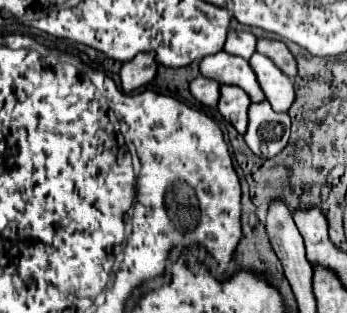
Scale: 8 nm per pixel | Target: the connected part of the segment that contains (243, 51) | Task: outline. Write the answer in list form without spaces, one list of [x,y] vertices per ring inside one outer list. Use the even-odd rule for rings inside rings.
[[[229,30],[223,50],[227,54],[235,54],[235,56],[241,56],[241,58],[249,60],[253,56],[253,52],[255,52],[255,42],[257,42],[257,38],[251,32]]]

